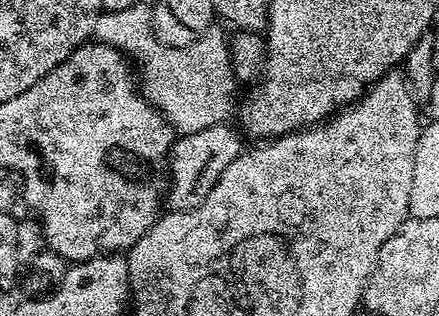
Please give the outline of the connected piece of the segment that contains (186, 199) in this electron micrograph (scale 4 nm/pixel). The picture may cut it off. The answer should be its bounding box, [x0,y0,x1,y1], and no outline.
[165,123,244,210]

